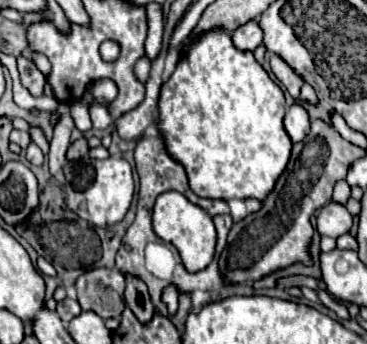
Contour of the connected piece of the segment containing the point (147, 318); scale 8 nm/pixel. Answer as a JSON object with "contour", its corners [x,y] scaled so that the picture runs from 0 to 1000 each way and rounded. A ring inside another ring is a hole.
{"contour":[[[371,805],[343,811],[343,887],[371,916],[371,927],[387,933],[387,945],[409,939],[425,910],[398,828]]]}

